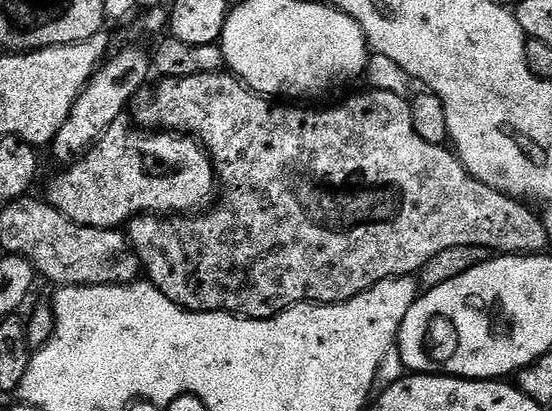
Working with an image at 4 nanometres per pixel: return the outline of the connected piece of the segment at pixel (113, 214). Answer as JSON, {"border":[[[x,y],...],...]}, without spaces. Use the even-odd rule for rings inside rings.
{"border":[[[122,119],[113,122],[110,130],[96,142],[95,147],[86,153],[78,162],[70,165],[66,169],[67,172],[60,180],[55,180],[51,184],[51,196],[49,195],[49,203],[60,212],[65,214],[65,218],[69,218],[73,222],[77,222],[81,226],[89,226],[90,228],[113,228],[118,229],[120,226],[126,225],[140,214],[199,214],[204,210],[210,209],[217,200],[217,177],[215,175],[215,166],[211,163],[211,157],[207,155],[207,149],[199,143],[193,136],[186,134],[176,134],[166,130],[144,130],[139,126],[126,124]]]}

